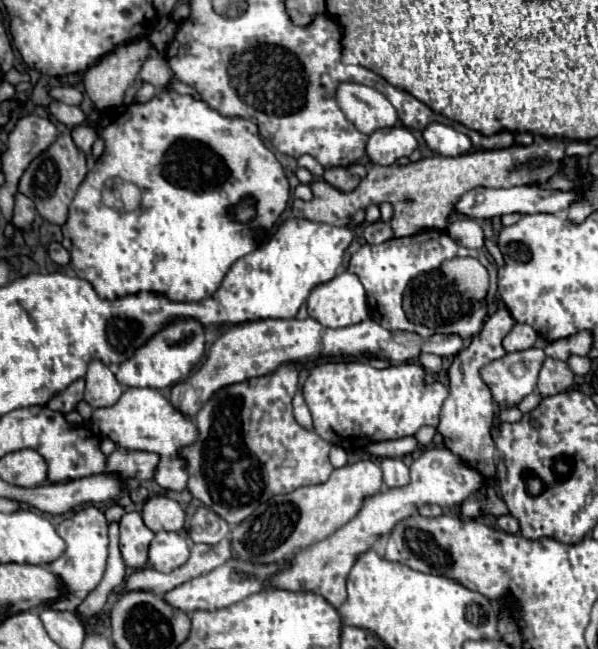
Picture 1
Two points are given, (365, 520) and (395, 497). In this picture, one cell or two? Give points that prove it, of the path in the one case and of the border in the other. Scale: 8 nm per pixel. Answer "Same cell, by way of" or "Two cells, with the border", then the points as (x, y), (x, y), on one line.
Same cell, by way of (376, 504)

